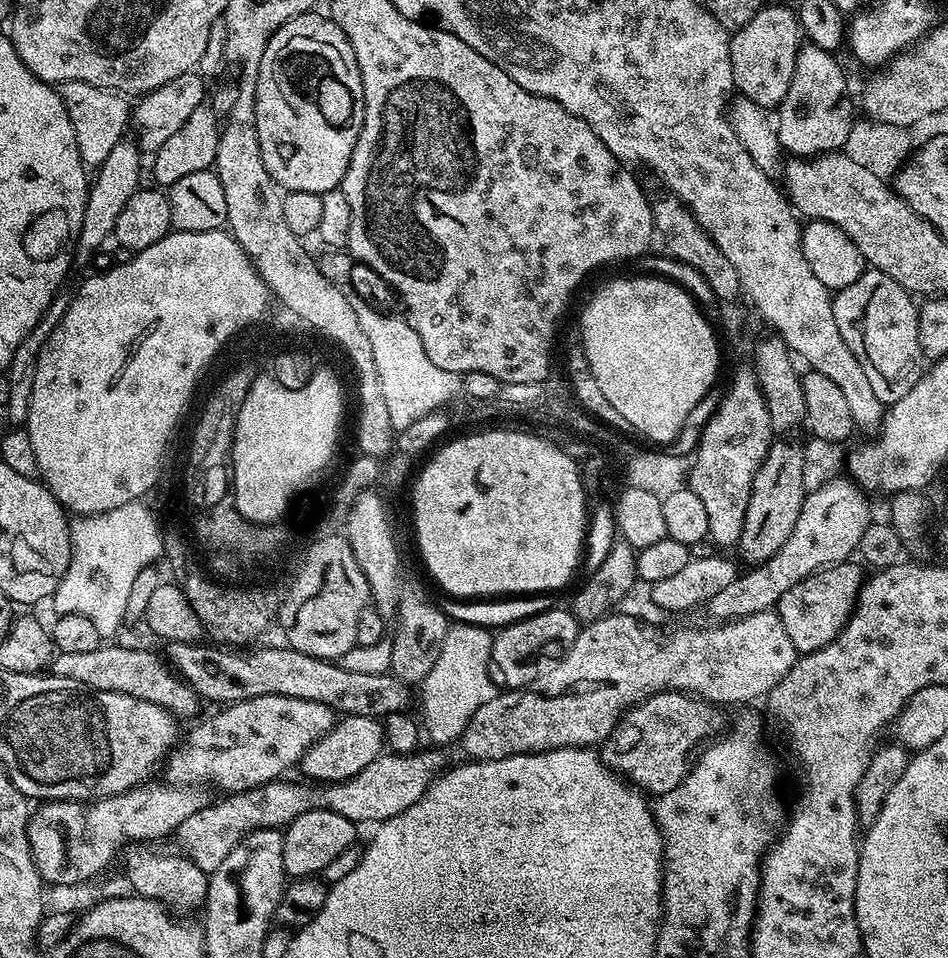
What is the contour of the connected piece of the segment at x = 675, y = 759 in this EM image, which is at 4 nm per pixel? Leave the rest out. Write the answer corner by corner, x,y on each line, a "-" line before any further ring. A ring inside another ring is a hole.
659,692
653,696
648,696
645,700
641,700
638,706
633,706
624,713
619,724
616,725
608,739
603,741
602,747
599,749
600,759
608,765
611,771
615,772
617,777
623,778
631,782
635,787
639,788
641,792
645,794
659,794
662,792
669,792
674,790
674,786
678,786
678,782
682,782
688,777
688,770
690,765
693,763
694,757
697,755
699,746
703,740
708,740
716,731
720,728
720,712
721,709
706,700
699,699
695,696
688,695
687,692

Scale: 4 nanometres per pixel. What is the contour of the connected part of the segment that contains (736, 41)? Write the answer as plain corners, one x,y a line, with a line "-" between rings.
769,3
742,30
731,33
730,66
735,91
762,109
776,110
790,90
794,78
794,62
802,47
800,22
795,11

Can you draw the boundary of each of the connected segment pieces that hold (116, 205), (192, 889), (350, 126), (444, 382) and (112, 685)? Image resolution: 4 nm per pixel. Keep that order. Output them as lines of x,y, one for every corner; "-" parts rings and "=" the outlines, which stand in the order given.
128,138
120,140
118,146
114,146
114,150
110,150
106,162
100,164
91,181
86,206
82,210
80,235
77,236
75,243
75,247
79,251
81,248
84,252
92,252
95,248
102,247
104,240
111,241
113,239
118,214
122,214
126,202
130,202
132,195
141,187
140,156
142,157
142,152
133,141
132,145
130,140
=
141,842
131,845
123,853
123,860
124,868
128,871
128,880
132,883
131,891
135,895
159,900
177,913
188,914
184,912
190,911
191,908
199,909
208,896
209,873
198,870
191,858
179,851
163,852
160,846
149,846
=
313,10
303,12
295,16
290,22
278,29
272,35
266,46
266,54
262,54
260,63
260,76
256,80
256,129
258,130
258,146
262,150
262,162
270,174
270,178
281,189
293,192
294,190
310,190
311,192
329,192
340,187
344,180
346,170
350,166
350,158
354,154
354,146
358,142
358,134
362,130
362,118
364,117
364,91
362,90
362,78
358,70
358,62
354,58
354,50
350,46
348,36
327,15
=
358,298
352,300
352,305
366,338
370,338
370,347
374,350
374,366
378,366
378,382
382,382
382,394
386,398
390,422
397,430
410,426
410,422
418,422
418,418
426,418
431,412
441,411
448,406
444,404
455,398
456,392
458,396
462,388
461,377
430,362
422,346
422,338
418,338
407,319
387,316
=
116,642
101,643
99,648
83,654
56,652
50,665
51,675
71,678
73,682
82,682
82,686
90,686
94,690
110,690
142,698
142,702
154,702
154,706
162,706
177,718
195,714
198,703
196,691
180,679
163,655
155,656
144,648
127,648
124,644
112,643

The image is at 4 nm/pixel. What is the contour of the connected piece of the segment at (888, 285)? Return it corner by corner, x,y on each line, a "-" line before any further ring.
865,270
858,282
839,289
833,295
832,309
834,322
838,322
838,331
842,333
842,339
845,340
846,346
850,346
854,358
858,358
866,379
870,381
870,387
873,388
874,394
878,394
880,401
885,406
891,406
898,402
898,398
910,394
910,390
914,390
914,382
918,382
918,378
926,371
926,357
918,342
920,310
913,293
908,292
886,273

